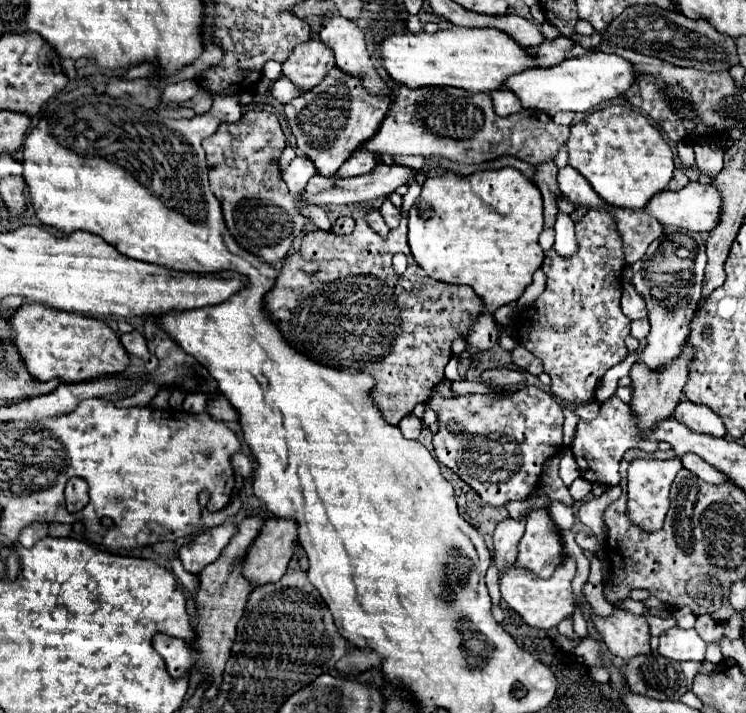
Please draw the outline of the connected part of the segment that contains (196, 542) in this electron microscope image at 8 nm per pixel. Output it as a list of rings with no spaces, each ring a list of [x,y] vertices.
[[[227,521],[219,527],[213,527],[209,531],[203,531],[199,535],[195,535],[189,543],[185,543],[181,547],[181,563],[183,567],[189,571],[189,573],[199,573],[205,565],[213,563],[219,553],[221,553],[221,547],[225,547],[231,537],[237,533],[237,525]]]

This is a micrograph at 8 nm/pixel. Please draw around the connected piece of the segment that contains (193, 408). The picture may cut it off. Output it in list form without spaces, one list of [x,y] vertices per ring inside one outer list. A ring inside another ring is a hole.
[[[197,393],[195,395],[187,395],[183,405],[181,405],[181,409],[187,411],[187,413],[201,413],[201,411],[205,411],[205,407],[207,407],[205,395],[197,395]]]

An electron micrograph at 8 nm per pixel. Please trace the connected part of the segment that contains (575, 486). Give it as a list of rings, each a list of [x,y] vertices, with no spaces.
[[[577,477],[577,479],[571,483],[569,491],[573,493],[573,499],[575,499],[575,501],[579,501],[579,499],[583,499],[583,497],[591,491],[591,483],[585,483],[585,479]]]

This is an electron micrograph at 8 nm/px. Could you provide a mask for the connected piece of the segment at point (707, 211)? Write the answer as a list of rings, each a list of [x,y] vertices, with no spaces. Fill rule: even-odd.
[[[689,183],[687,187],[683,187],[681,191],[661,191],[657,193],[647,205],[645,205],[645,213],[659,219],[661,225],[667,227],[679,227],[691,233],[707,233],[711,231],[717,221],[719,221],[719,207],[721,207],[721,193],[711,187],[711,185],[703,185],[703,183]]]

